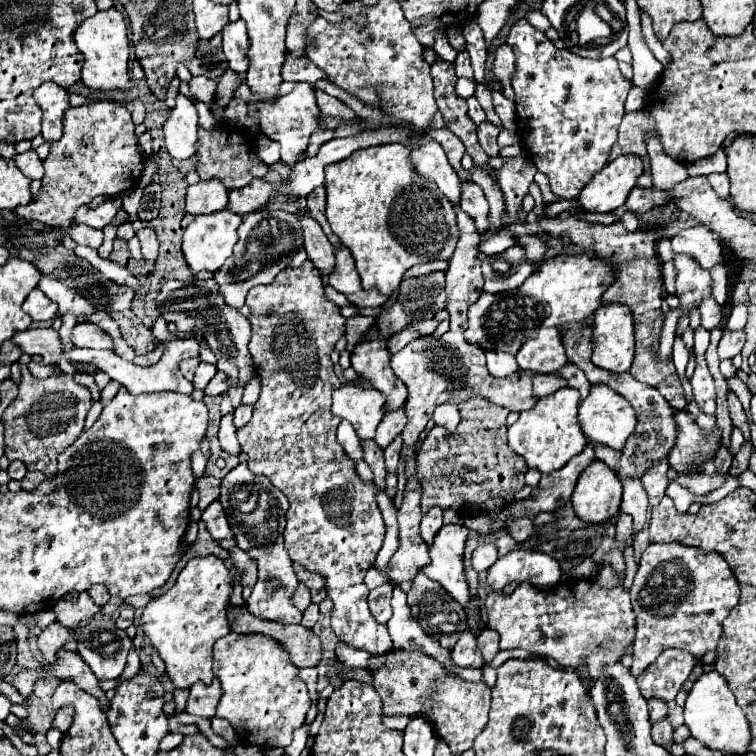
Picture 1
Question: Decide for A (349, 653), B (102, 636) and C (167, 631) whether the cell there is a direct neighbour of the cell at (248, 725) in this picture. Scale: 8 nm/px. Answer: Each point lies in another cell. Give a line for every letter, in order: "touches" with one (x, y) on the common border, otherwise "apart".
A: apart
B: apart
C: touches (212, 653)

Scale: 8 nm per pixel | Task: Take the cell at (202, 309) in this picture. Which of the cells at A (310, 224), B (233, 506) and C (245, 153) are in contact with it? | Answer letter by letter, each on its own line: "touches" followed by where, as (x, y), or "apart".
A: apart
B: apart
C: apart

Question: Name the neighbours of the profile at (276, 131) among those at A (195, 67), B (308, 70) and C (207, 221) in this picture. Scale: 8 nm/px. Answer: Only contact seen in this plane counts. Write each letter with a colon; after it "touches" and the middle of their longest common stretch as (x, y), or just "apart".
A: apart
B: touches (306, 81)
C: apart

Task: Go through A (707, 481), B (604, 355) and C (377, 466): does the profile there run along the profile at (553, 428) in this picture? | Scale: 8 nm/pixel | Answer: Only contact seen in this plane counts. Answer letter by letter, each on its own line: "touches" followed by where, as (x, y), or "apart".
A: apart
B: apart
C: apart

